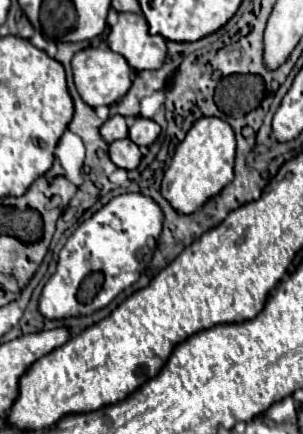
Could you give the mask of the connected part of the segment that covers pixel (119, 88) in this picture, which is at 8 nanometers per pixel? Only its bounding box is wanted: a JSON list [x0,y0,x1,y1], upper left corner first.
[72,46,132,108]

